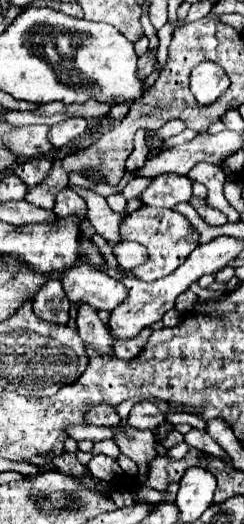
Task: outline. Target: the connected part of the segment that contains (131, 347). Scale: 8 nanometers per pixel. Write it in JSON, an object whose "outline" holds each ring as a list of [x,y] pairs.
{"outline":[[[144,327],[144,331],[140,331],[140,335],[136,335],[132,339],[116,339],[116,337],[112,337],[112,349],[114,349],[114,353],[118,357],[132,359],[132,357],[138,355],[138,351],[142,351],[142,347],[144,347],[146,339],[150,337],[150,333],[152,333],[152,329]]]}

